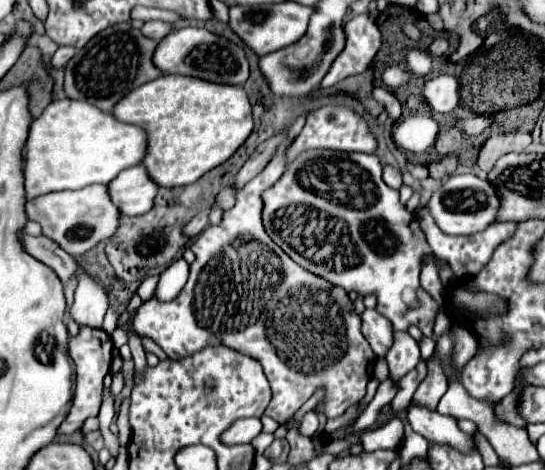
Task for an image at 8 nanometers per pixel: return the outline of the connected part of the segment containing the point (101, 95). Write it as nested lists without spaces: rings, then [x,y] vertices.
[[[130,22],[108,26],[104,32],[96,34],[84,48],[80,48],[66,64],[64,90],[72,100],[84,100],[100,108],[102,112],[112,112],[112,108],[130,90],[162,76],[162,72],[152,64],[154,50],[156,42],[148,40],[140,30],[134,30]]]

